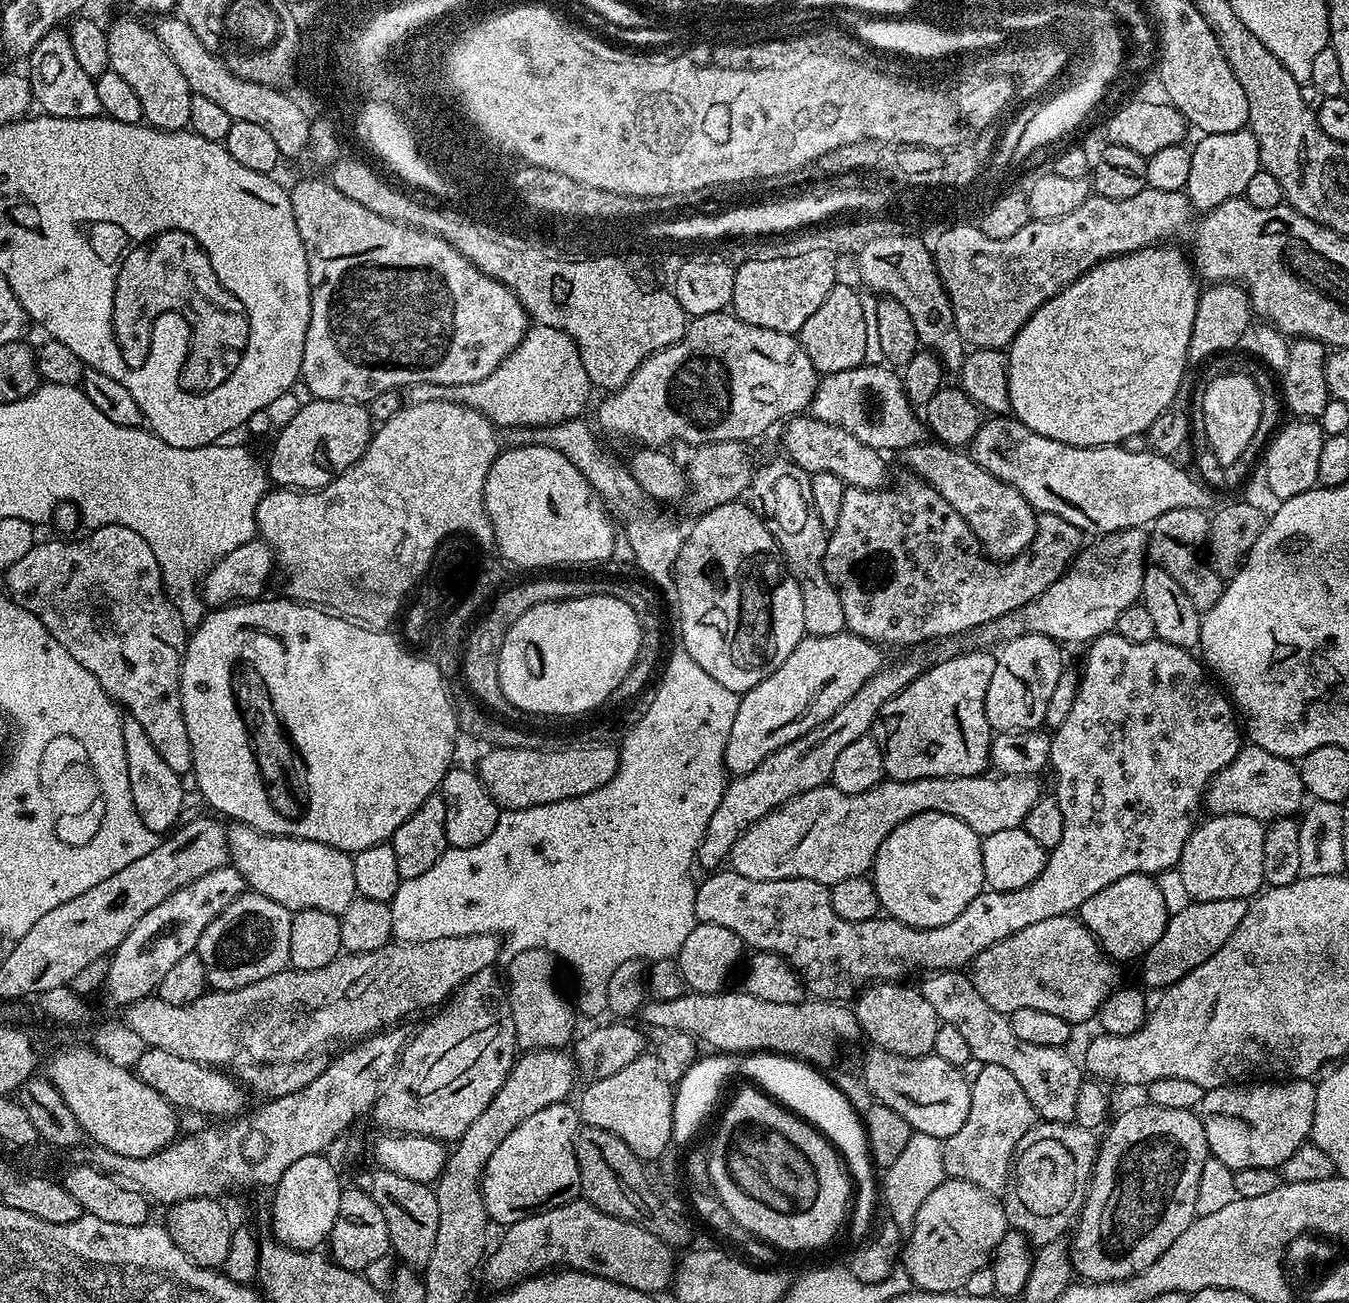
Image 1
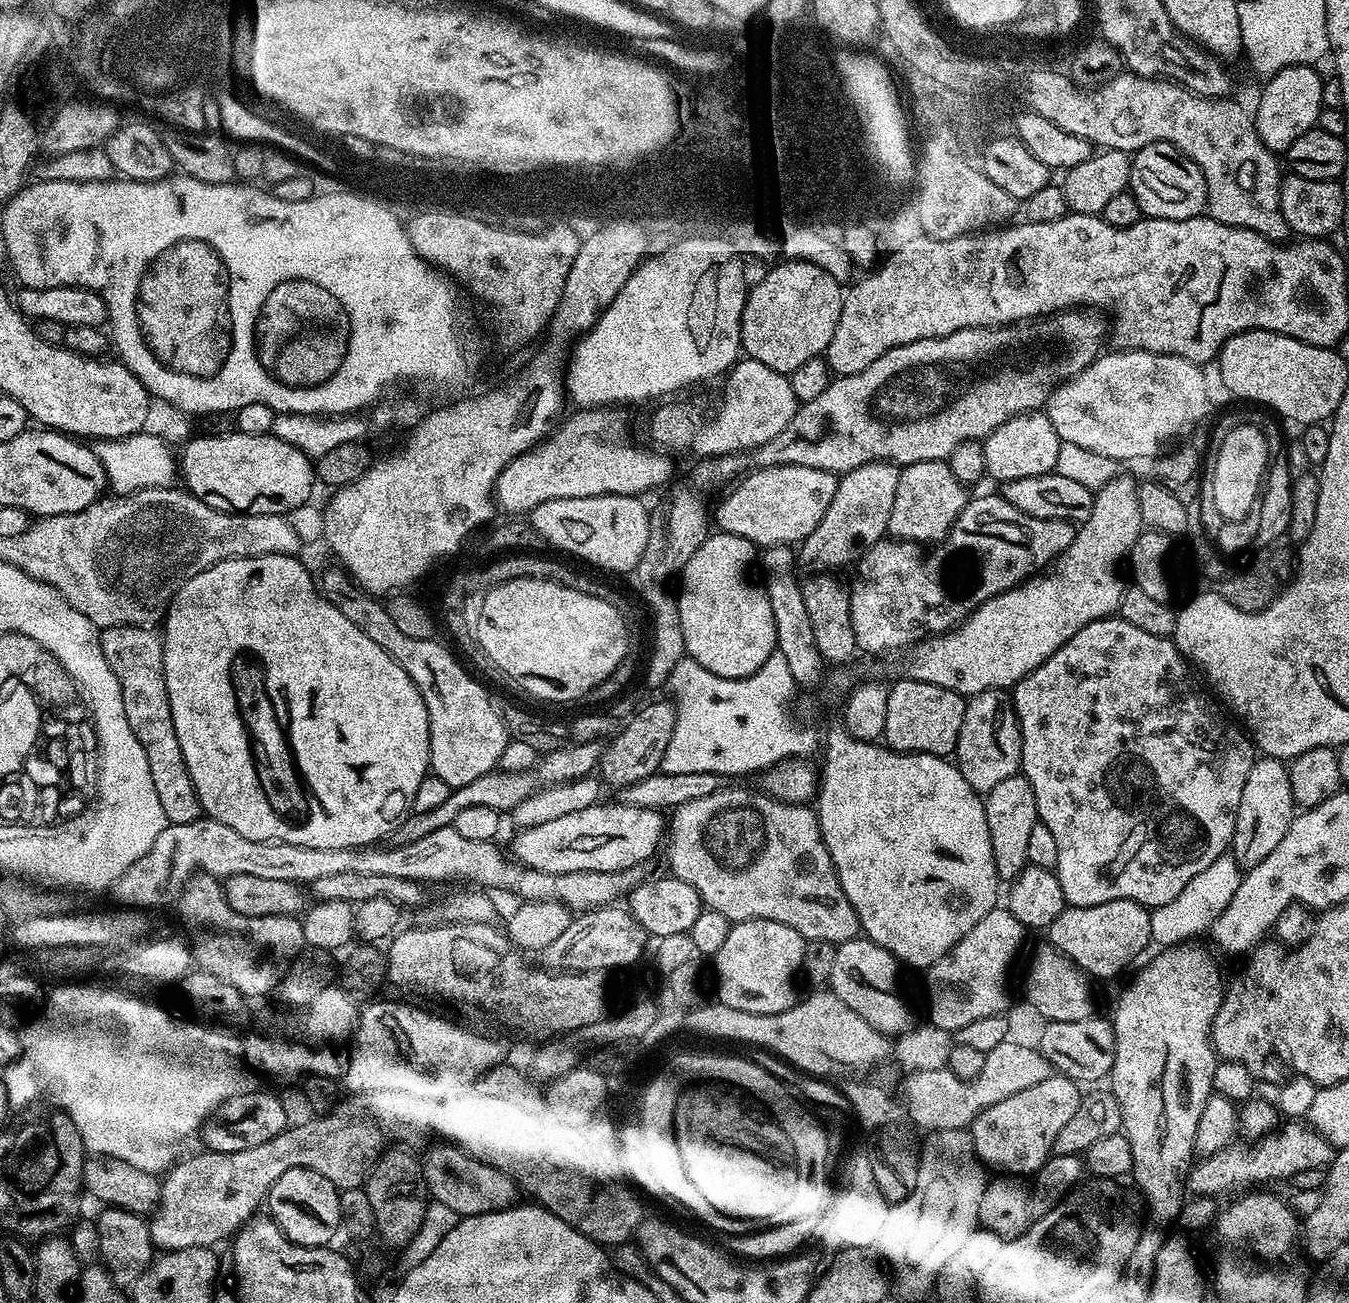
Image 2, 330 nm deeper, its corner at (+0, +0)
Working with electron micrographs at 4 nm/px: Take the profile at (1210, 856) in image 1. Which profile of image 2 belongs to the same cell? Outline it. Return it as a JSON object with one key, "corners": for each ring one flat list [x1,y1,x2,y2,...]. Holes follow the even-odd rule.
{"corners":[[1261,755,1250,766,1250,775,1246,777,1246,786,1242,786,1242,802,1238,802,1238,814,1236,815,1236,825,1230,845,1231,855,1236,857,1236,863,1241,869,1252,868,1258,862,1266,858,1286,838,1286,830,1290,830,1294,817,1297,815,1298,805,1294,794,1290,790,1290,774,1288,764,1282,760,1275,760,1273,756]]}

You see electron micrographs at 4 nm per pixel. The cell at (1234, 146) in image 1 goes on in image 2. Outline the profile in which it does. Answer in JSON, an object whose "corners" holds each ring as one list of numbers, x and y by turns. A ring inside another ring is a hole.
{"corners":[[1299,64,1290,66,1281,72,1267,77,1264,89,1260,92,1260,101,1254,108,1254,119,1258,138,1271,152,1277,154,1287,153,1295,140,1302,138,1306,130,1317,127,1320,119,1320,110,1325,107,1324,80,1316,73,1315,67]]}

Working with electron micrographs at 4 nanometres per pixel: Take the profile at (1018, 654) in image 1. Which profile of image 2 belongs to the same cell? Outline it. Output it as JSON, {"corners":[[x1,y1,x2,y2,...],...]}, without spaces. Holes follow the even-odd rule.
{"corners":[[988,688,971,697,964,706,962,730,954,753,954,763,962,778,970,782,975,792,986,794,998,782,1021,771,1021,758,1022,734,1011,695,1002,688]]}

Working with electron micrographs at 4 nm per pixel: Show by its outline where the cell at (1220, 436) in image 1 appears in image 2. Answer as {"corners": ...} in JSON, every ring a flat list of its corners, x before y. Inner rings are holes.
{"corners":[[1241,422,1215,445,1216,461,1210,464,1214,482,1214,503,1224,520,1241,520,1250,514,1254,500,1261,498,1265,475,1270,465,1269,440,1262,430,1252,424]]}

